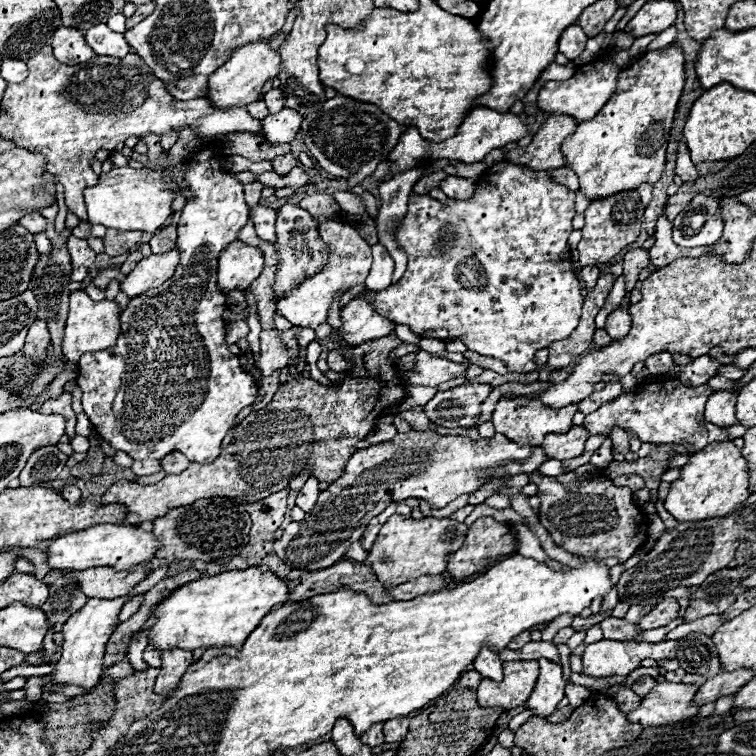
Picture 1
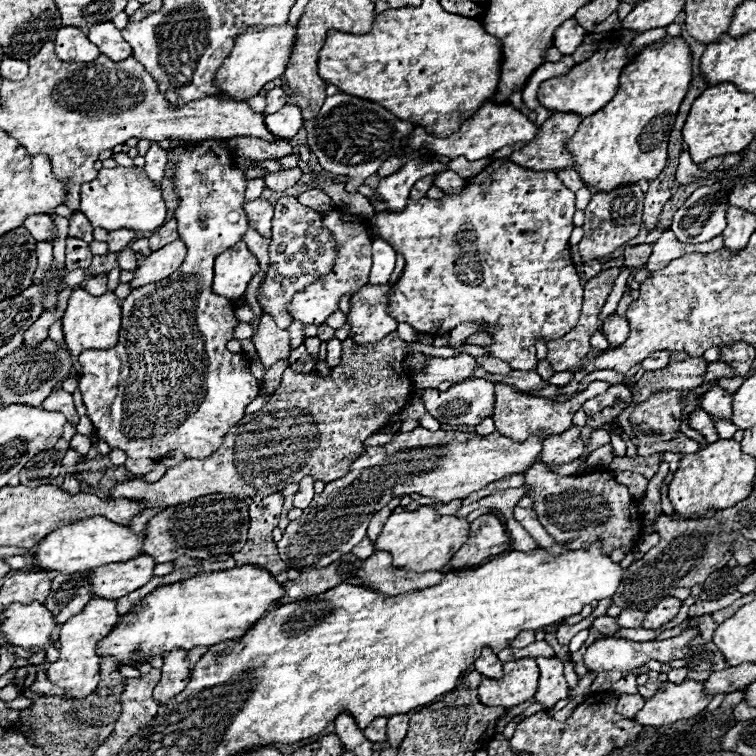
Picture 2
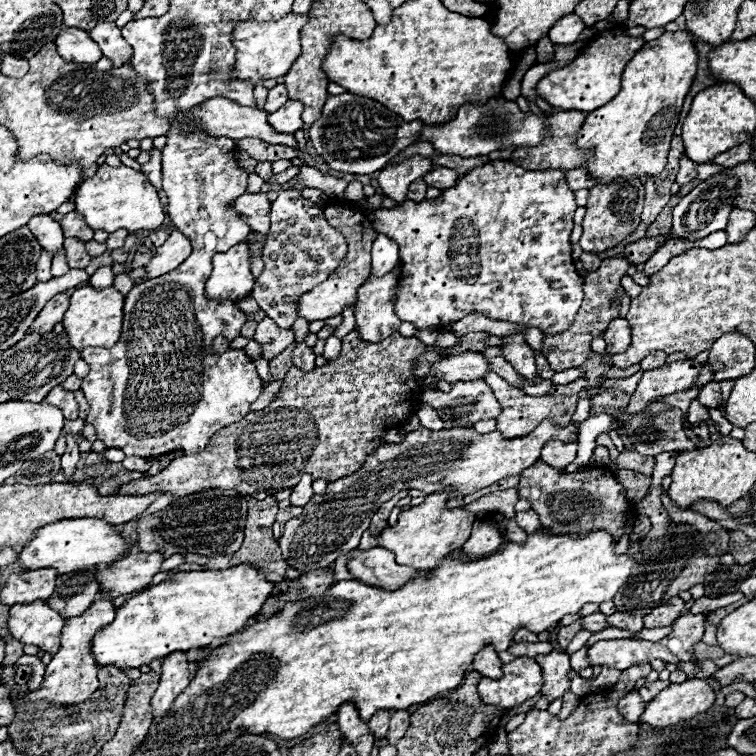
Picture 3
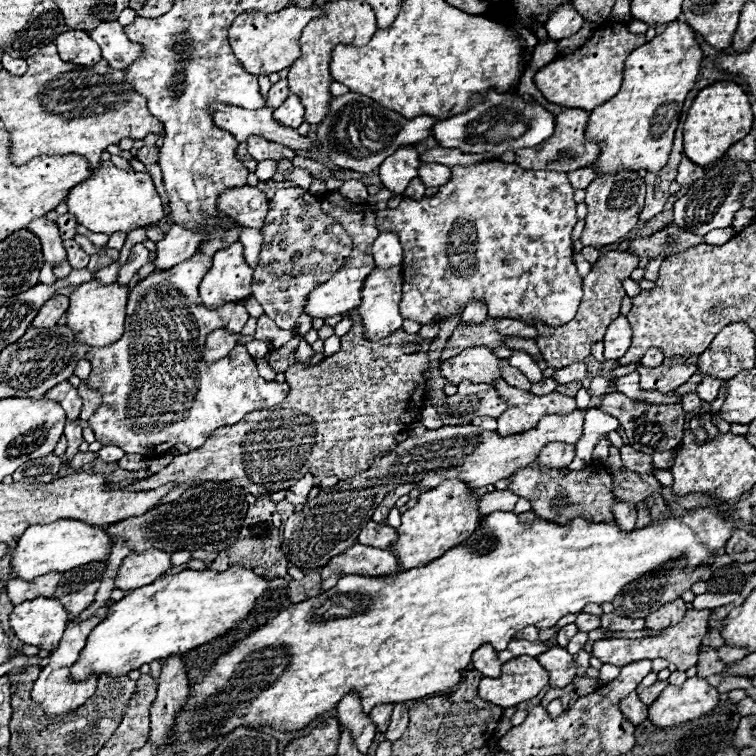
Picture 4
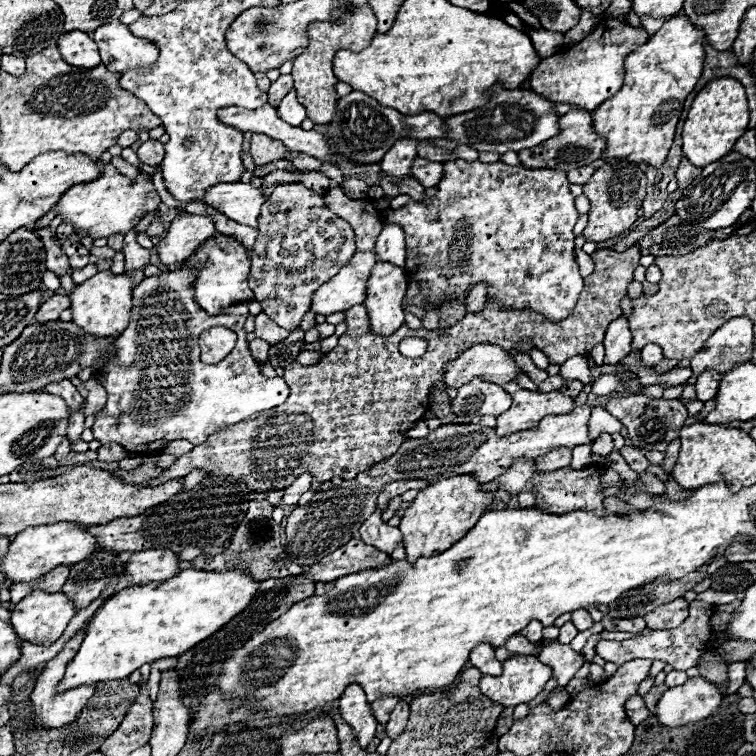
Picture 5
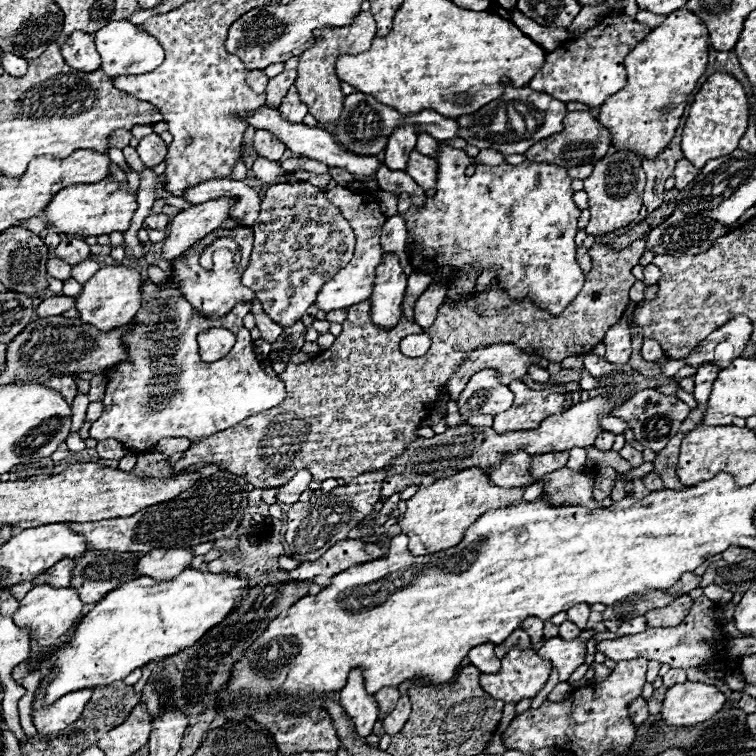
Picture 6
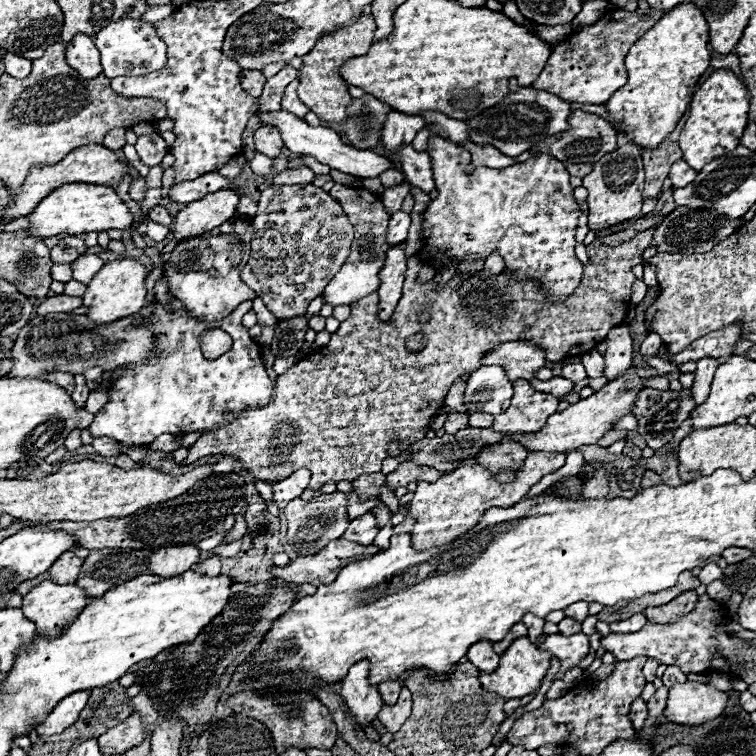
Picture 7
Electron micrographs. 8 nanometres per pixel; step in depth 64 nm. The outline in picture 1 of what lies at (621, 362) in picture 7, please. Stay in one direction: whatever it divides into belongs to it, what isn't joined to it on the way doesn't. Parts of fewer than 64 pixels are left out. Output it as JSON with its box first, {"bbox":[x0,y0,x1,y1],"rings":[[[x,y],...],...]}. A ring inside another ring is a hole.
{"bbox":[604,306,630,340],"rings":[[[618,306],[618,308],[608,316],[604,330],[610,334],[612,340],[624,338],[624,336],[628,334],[628,330],[630,330],[630,314],[628,314],[628,310],[622,308],[622,306]]]}

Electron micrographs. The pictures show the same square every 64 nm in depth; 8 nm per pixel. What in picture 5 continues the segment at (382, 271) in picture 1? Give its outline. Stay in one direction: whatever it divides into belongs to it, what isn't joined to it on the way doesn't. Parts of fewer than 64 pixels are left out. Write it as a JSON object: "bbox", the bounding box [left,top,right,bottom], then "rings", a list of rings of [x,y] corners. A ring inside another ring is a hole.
{"bbox":[376,224,406,266],"rings":[[[386,224],[376,240],[376,258],[380,262],[392,262],[396,266],[406,264],[406,244],[404,230],[398,224]]]}

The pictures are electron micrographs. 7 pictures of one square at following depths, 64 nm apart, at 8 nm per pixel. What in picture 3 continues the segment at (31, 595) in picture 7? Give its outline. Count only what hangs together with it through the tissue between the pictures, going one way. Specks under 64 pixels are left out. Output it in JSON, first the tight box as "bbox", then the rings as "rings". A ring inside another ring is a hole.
{"bbox":[8,600,66,654],"rings":[[[46,600],[14,604],[8,616],[10,634],[22,644],[34,644],[48,654],[56,654],[66,618],[48,606]]]}

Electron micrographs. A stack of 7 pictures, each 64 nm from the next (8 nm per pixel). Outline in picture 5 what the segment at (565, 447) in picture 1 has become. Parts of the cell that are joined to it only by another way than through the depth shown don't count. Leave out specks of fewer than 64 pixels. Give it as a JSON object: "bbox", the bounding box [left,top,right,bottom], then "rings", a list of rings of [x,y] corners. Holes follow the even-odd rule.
{"bbox":[534,448,572,472],"rings":[[[556,448],[556,450],[550,450],[548,454],[544,454],[544,458],[536,458],[534,462],[536,462],[538,472],[552,472],[552,470],[570,466],[570,460],[572,460],[572,450]]]}

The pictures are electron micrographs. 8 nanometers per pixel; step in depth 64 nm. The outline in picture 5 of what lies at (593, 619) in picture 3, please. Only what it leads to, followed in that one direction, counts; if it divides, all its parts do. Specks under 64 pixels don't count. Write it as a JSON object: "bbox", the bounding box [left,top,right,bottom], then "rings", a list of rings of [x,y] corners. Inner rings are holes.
{"bbox":[572,608,594,630],"rings":[[[582,608],[580,612],[574,610],[574,612],[572,612],[572,622],[574,622],[574,626],[576,626],[578,630],[588,630],[588,628],[594,624],[586,608]]]}

